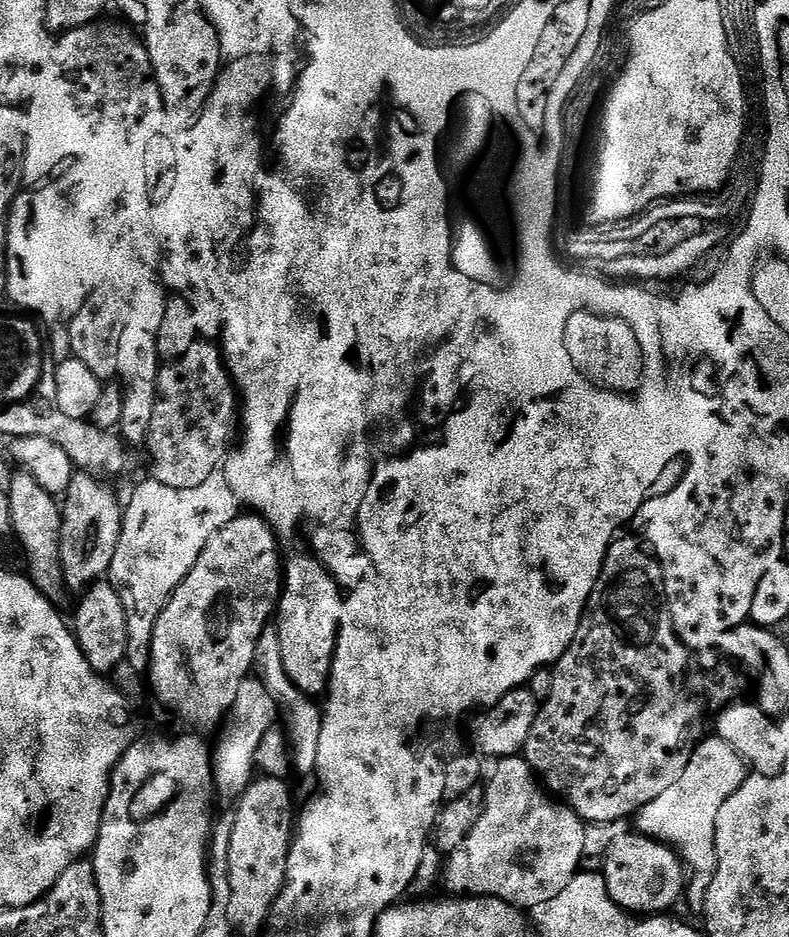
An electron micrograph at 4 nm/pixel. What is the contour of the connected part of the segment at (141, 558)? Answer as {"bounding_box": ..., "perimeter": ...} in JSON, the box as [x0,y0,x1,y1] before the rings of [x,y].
{"bounding_box":[109,470,241,673],"perimeter":[[[217,470],[200,486],[175,488],[158,479],[144,480],[126,500],[122,534],[114,550],[109,581],[122,600],[127,624],[125,661],[134,672],[147,673],[152,660],[152,636],[157,619],[174,590],[202,554],[210,536],[241,511],[223,471]]]}

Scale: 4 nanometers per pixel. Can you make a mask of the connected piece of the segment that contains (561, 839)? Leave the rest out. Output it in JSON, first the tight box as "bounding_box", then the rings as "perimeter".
{"bounding_box":[442,755,586,910],"perimeter":[[[523,755],[505,756],[495,764],[496,773],[486,780],[483,811],[468,835],[447,857],[442,868],[442,884],[444,882],[452,894],[497,896],[518,908],[535,910],[539,904],[550,902],[550,898],[558,898],[581,871],[586,824],[574,809],[545,791]]]}

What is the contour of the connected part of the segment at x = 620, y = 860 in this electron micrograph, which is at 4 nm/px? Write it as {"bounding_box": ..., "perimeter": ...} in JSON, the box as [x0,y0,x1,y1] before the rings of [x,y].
{"bounding_box":[602,834,686,914],"perimeter":[[[625,834],[610,842],[602,859],[602,875],[610,898],[629,914],[664,914],[686,892],[686,869],[676,849],[651,836]]]}

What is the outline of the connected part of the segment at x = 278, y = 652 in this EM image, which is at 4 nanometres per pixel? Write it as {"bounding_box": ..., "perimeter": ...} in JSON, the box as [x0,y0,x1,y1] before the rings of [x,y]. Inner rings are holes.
{"bounding_box":[254,626,322,777],"perimeter":[[[269,626],[262,630],[262,634],[258,638],[258,647],[254,649],[254,672],[258,679],[264,683],[266,690],[270,690],[270,698],[274,698],[279,715],[282,717],[283,727],[290,737],[292,763],[295,771],[297,773],[300,771],[302,775],[311,777],[317,771],[319,763],[322,743],[320,731],[322,708],[313,697],[298,690],[298,686],[294,686],[290,674],[286,674],[286,666],[282,664],[282,638],[279,627]]]}

